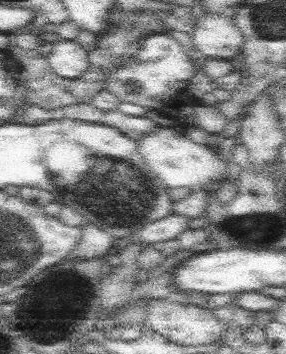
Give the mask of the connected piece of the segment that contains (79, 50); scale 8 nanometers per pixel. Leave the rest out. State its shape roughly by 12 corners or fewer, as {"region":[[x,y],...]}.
{"region":[[77,39],[52,44],[51,68],[77,79],[90,65],[90,52]]}

